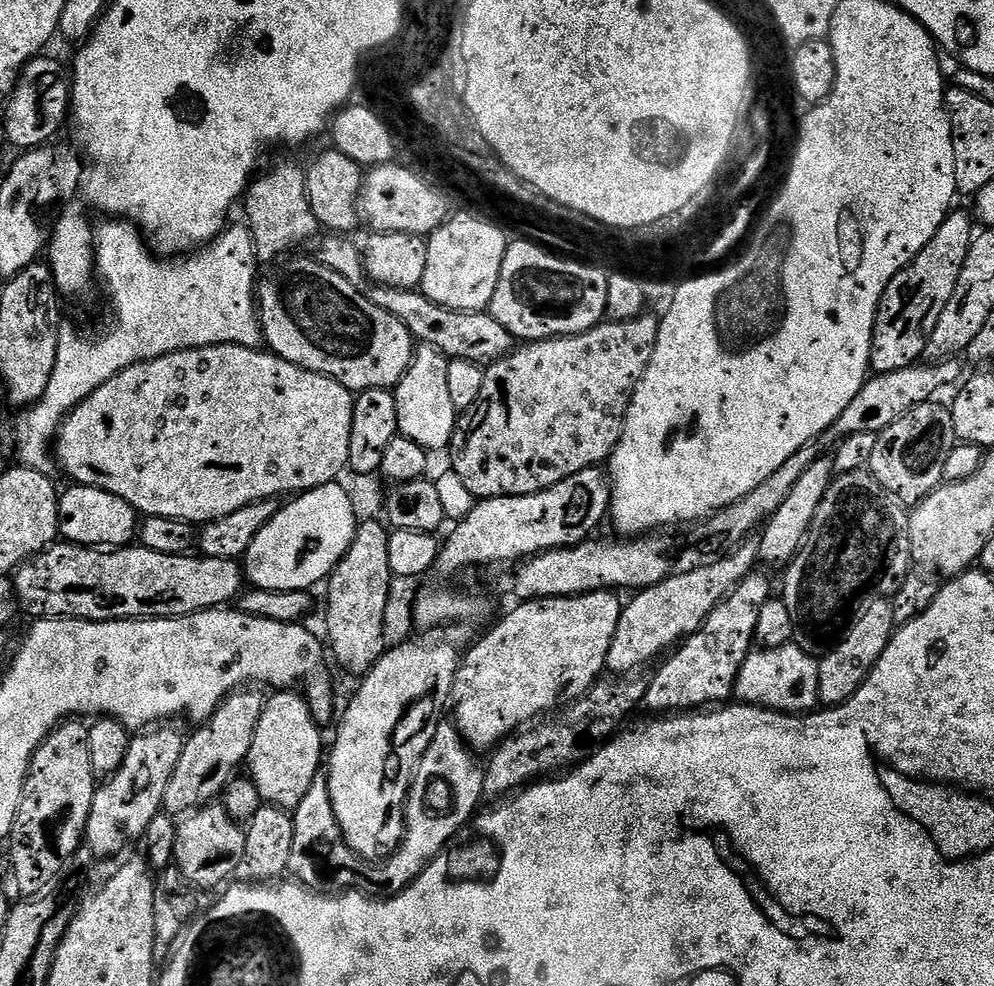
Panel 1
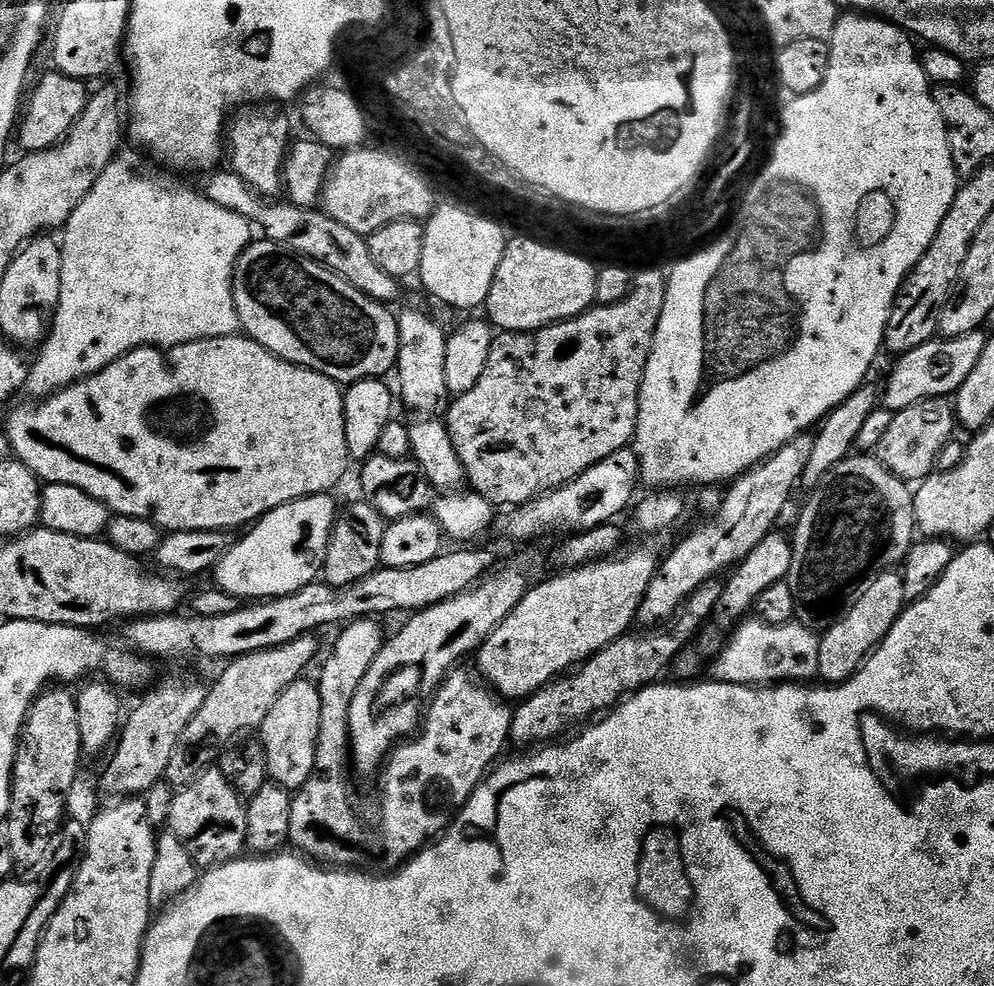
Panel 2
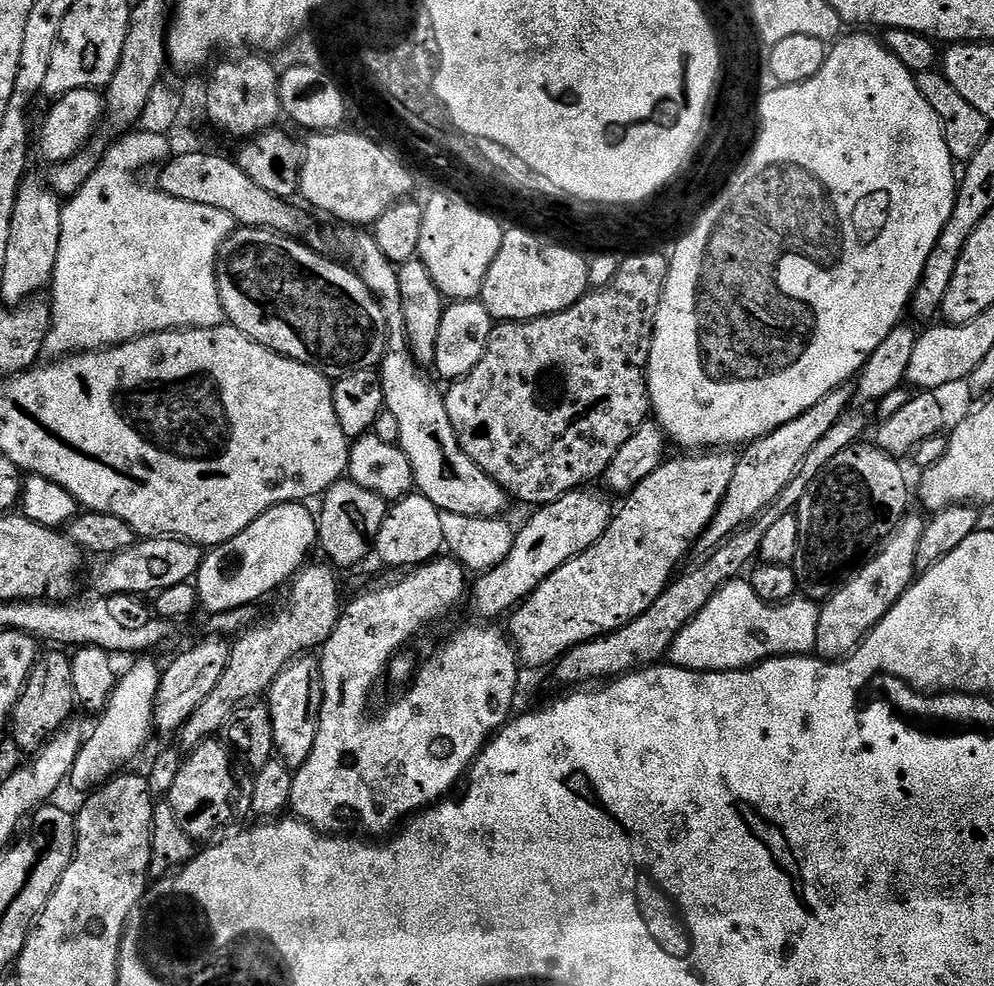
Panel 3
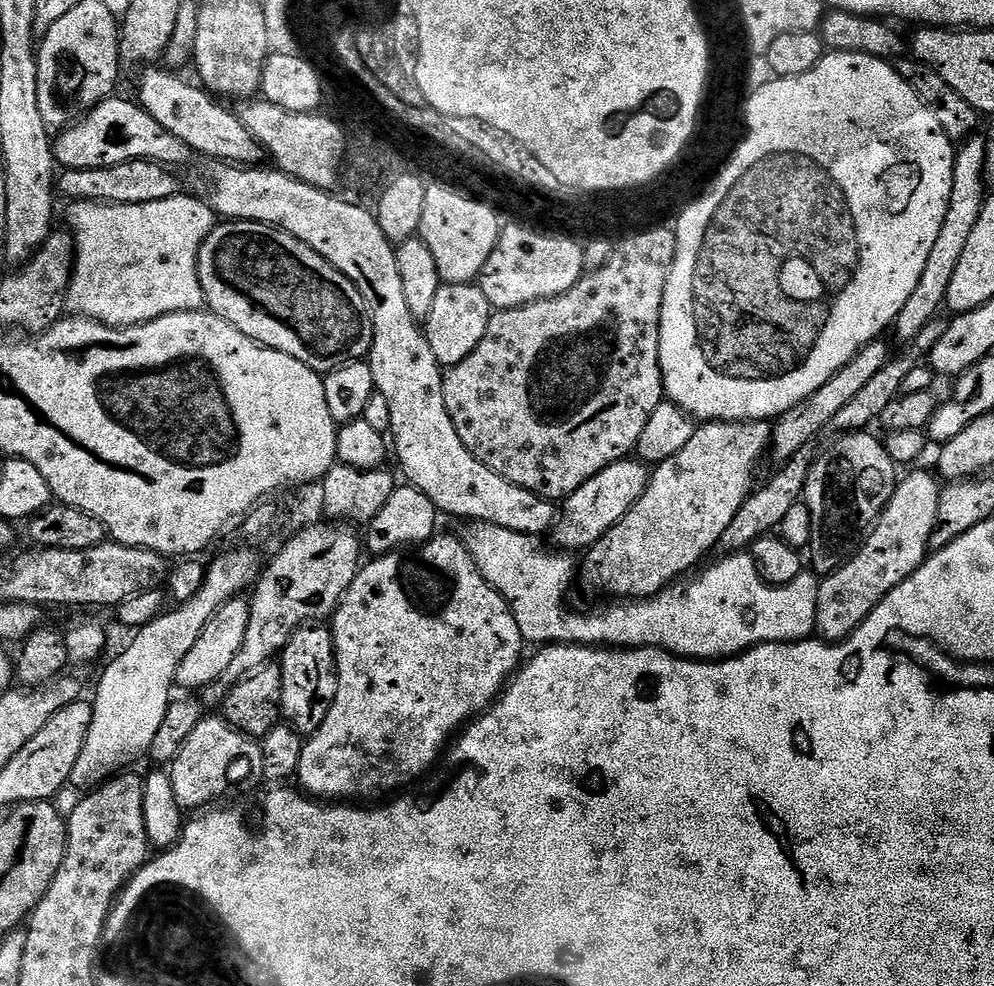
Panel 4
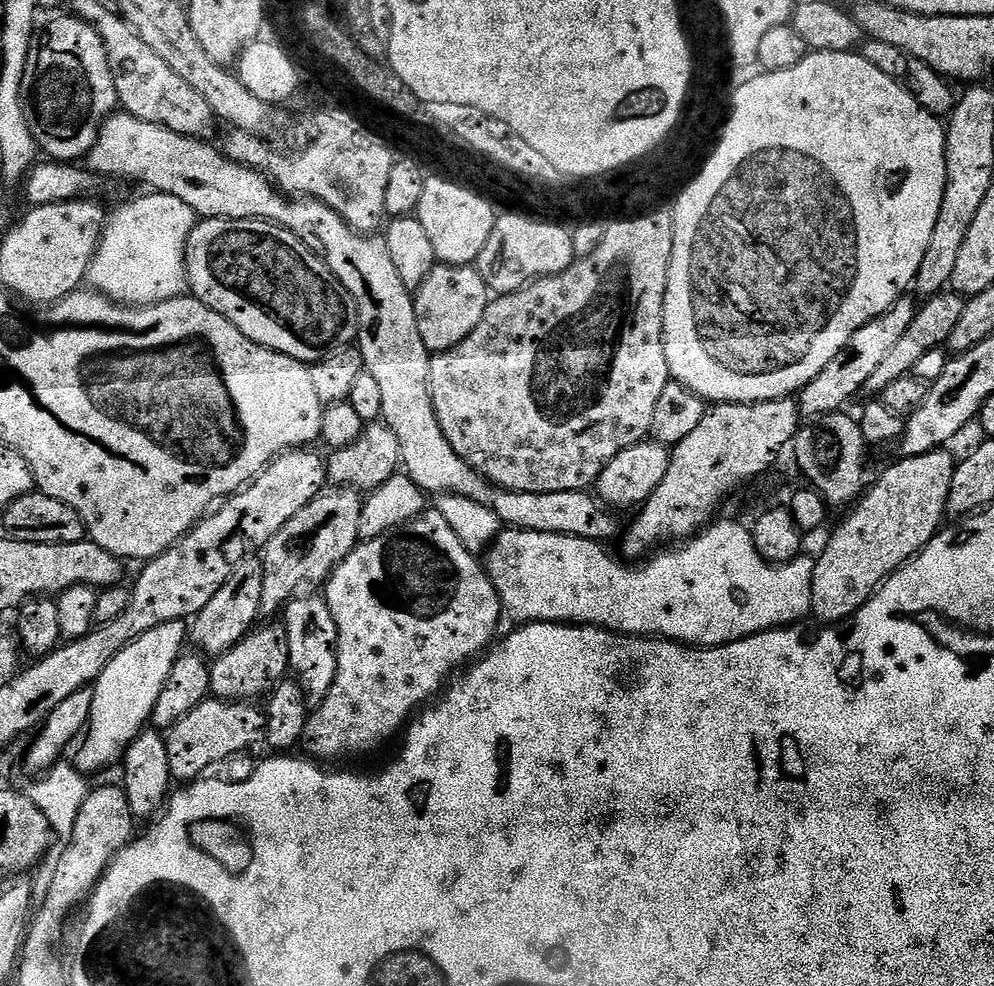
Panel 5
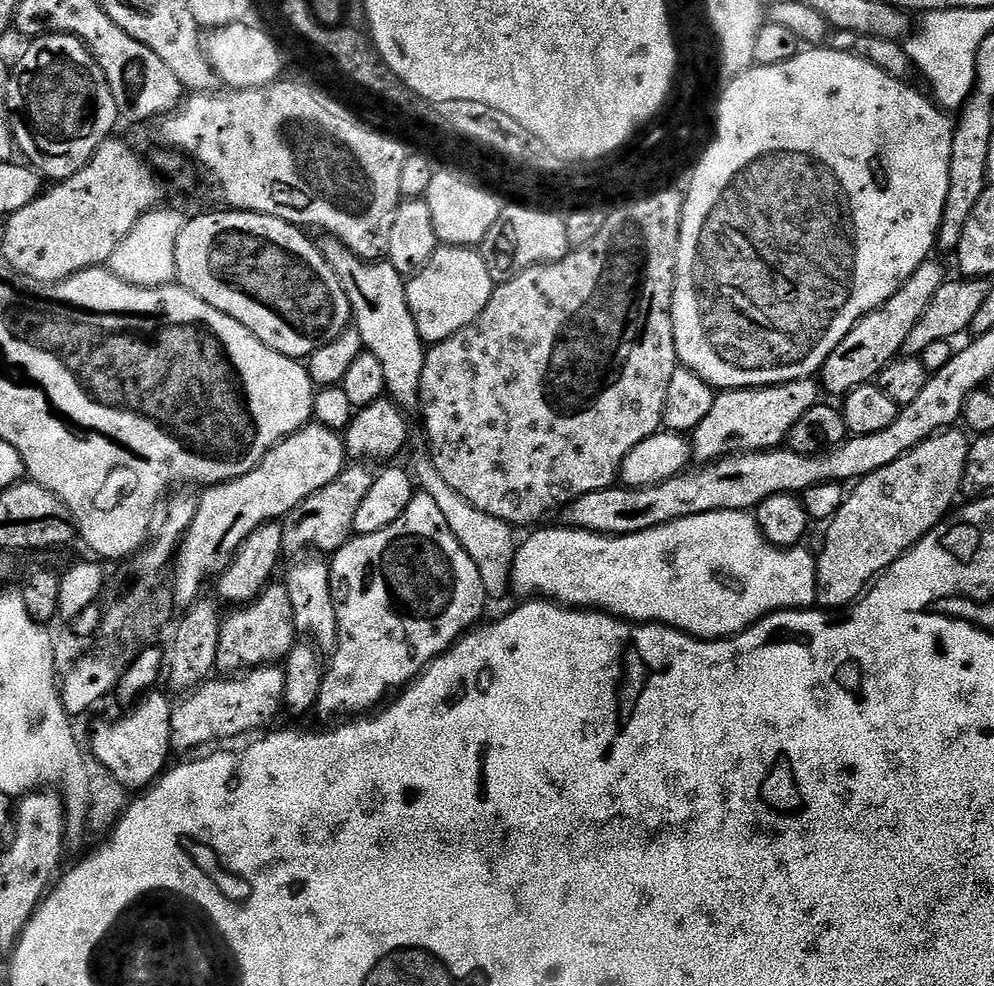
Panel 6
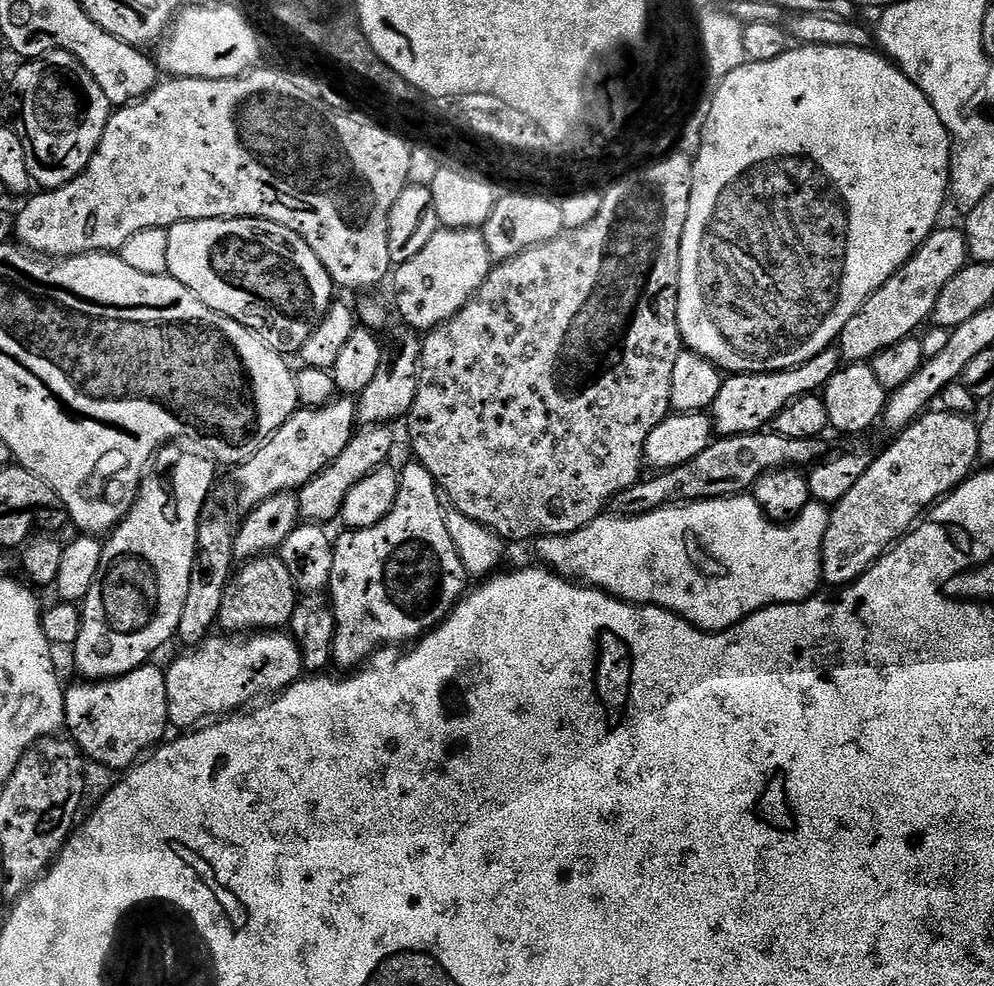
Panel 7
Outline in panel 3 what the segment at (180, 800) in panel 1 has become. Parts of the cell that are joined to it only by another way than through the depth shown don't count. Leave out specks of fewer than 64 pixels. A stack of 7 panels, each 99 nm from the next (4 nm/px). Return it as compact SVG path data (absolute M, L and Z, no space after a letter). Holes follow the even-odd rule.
M312 562L301 568L287 589L288 601L284 609L273 620L249 628L231 645L232 653L222 678L218 678L218 686L210 690L206 702L202 702L202 706L190 714L178 733L179 747L185 753L193 752L198 745L213 739L236 708L263 697L293 660L319 649L328 641L330 634L334 634L334 626L342 615L340 580L336 577L337 569L324 564Z

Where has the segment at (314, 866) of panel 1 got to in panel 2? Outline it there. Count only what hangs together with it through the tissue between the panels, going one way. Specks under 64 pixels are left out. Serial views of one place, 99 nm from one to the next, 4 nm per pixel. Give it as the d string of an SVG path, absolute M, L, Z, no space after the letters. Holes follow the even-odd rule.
M372 618L351 621L336 640L324 669L320 672L318 687L322 698L322 718L318 726L318 742L314 754L314 772L302 787L295 789L290 810L288 840L297 853L321 865L336 870L359 870L369 874L392 874L408 863L421 848L431 845L455 820L465 802L474 790L492 771L494 765L505 755L504 747L509 747L512 734L513 705L504 697L482 682L479 675L453 670L440 684L440 689L431 697L432 705L427 705L422 716L422 727L418 734L399 743L392 749L379 773L380 817L376 824L367 824L356 813L352 801L352 784L348 781L350 772L350 741L348 719L350 702L354 702L354 690L358 682L366 678L366 670L374 662L376 653L384 645L386 632L379 628Z

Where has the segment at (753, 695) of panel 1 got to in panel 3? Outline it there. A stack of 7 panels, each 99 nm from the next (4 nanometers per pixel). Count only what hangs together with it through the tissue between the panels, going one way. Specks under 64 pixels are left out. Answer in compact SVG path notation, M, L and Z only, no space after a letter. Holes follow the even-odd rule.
M747 579L731 580L726 586L702 606L698 615L674 638L670 649L670 663L675 668L685 668L691 672L736 672L739 668L752 668L763 660L775 656L807 656L816 647L818 638L818 618L820 604L807 598L793 598L784 604L767 604L758 594L754 594Z

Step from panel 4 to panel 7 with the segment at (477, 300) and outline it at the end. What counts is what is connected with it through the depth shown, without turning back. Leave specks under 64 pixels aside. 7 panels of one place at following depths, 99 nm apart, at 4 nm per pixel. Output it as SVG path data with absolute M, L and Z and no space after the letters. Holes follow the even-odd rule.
M441 226L415 258L395 265L390 284L396 287L396 308L404 319L401 321L420 334L445 324L472 301L493 267L494 261L480 228Z

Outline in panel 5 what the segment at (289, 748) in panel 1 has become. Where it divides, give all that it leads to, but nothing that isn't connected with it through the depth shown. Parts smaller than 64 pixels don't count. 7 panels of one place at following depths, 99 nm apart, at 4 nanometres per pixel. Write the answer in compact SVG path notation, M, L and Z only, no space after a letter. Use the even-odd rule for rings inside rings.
M301 594L290 601L282 612L282 623L290 642L290 668L300 681L309 709L315 710L330 694L338 674L338 626L323 595Z

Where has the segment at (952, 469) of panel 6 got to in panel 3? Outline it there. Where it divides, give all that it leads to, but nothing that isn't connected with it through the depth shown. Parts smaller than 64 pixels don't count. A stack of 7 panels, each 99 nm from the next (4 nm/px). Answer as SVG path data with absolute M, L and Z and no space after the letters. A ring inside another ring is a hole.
M905 516L904 521L896 528L896 533L884 543L873 560L868 561L820 604L818 638L814 649L815 655L820 659L838 661L852 655L856 647L872 633L874 626L878 626L878 622L882 622L882 618L890 614L898 598L906 594L918 575L918 538L922 538L926 523L925 517L920 516Z

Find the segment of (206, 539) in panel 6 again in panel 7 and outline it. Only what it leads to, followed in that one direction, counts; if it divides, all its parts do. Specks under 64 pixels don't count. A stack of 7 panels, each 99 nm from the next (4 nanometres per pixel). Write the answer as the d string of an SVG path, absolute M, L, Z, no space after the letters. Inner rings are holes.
M337 398L320 408L303 406L297 408L296 413L290 418L286 418L283 426L249 460L245 460L235 469L236 484L240 487L240 492L238 491L239 507L251 510L257 508L262 502L266 502L266 498L270 498L274 494L303 488L306 482L310 482L319 472L326 470L326 466L330 466L330 462L334 462L334 458L338 458L338 454L342 454L342 450L346 450L346 442L350 442L350 438L356 431L358 431L358 421L355 399Z

